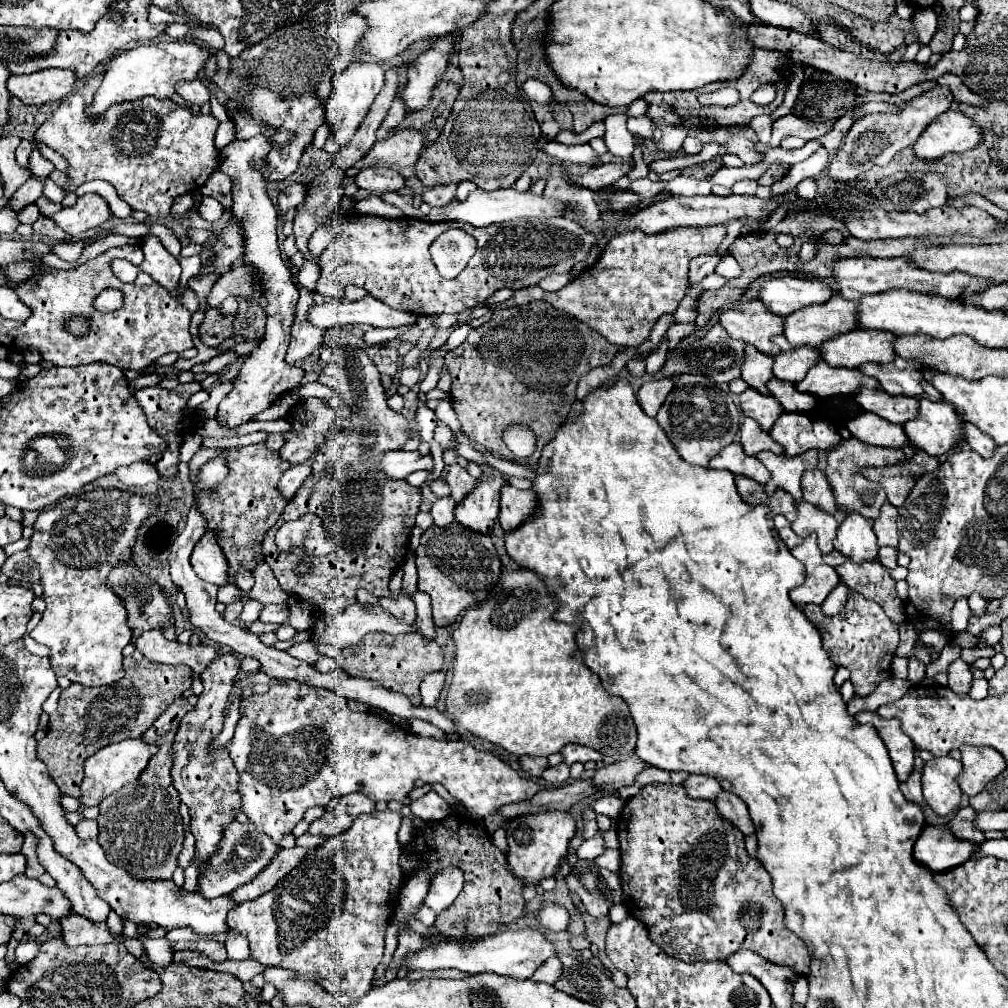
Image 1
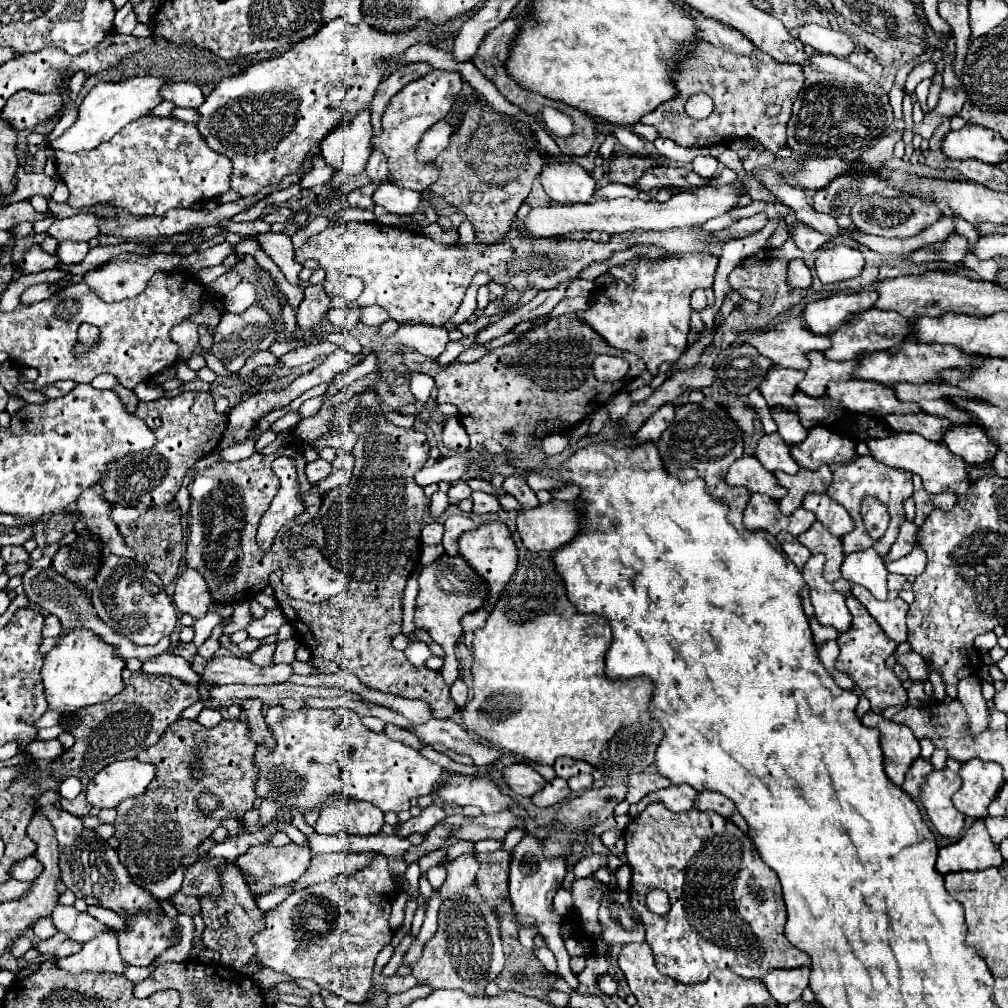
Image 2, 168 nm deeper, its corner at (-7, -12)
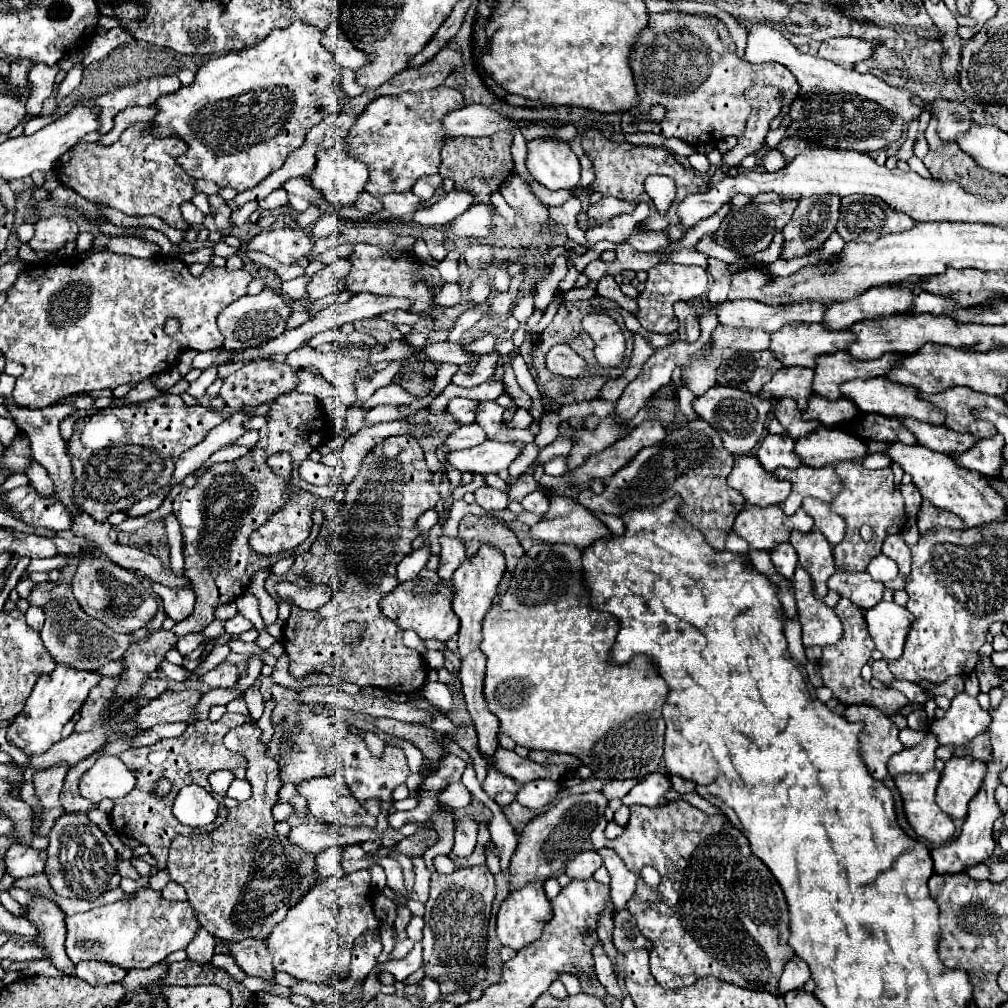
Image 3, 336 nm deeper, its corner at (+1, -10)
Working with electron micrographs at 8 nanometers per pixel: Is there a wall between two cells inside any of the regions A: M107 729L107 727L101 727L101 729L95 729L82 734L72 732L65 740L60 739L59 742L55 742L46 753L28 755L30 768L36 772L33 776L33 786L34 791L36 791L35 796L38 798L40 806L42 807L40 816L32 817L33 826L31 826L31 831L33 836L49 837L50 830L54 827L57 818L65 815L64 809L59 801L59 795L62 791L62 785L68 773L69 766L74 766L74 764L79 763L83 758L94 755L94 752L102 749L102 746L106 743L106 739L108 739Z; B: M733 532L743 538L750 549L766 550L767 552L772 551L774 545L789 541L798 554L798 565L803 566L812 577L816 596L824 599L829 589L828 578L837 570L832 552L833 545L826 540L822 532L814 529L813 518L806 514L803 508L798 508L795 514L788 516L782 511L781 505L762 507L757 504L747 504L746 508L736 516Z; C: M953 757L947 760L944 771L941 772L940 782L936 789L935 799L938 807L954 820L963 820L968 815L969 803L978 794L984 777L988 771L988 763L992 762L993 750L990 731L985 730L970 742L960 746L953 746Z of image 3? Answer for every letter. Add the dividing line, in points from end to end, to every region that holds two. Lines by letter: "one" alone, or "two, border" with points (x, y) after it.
A: two, border (68, 766), (63, 763), (36, 772)
B: two, border (813, 529), (807, 532), (795, 529), (789, 535), (789, 540)
C: two, border (953, 757), (970, 755), (980, 759), (986, 765)

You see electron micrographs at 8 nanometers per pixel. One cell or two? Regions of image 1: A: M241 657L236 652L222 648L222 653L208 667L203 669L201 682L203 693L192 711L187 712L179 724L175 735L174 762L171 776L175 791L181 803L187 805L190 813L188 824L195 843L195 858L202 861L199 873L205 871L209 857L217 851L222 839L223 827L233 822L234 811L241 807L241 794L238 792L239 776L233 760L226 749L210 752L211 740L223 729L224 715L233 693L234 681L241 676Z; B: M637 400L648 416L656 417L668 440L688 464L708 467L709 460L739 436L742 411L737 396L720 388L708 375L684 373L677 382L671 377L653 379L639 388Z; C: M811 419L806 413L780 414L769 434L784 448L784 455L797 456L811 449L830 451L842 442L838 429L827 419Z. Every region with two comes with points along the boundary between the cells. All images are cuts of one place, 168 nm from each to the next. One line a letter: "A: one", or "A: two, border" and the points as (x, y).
A: one
B: two, border (674, 381), (666, 398), (658, 408), (656, 416)
C: one

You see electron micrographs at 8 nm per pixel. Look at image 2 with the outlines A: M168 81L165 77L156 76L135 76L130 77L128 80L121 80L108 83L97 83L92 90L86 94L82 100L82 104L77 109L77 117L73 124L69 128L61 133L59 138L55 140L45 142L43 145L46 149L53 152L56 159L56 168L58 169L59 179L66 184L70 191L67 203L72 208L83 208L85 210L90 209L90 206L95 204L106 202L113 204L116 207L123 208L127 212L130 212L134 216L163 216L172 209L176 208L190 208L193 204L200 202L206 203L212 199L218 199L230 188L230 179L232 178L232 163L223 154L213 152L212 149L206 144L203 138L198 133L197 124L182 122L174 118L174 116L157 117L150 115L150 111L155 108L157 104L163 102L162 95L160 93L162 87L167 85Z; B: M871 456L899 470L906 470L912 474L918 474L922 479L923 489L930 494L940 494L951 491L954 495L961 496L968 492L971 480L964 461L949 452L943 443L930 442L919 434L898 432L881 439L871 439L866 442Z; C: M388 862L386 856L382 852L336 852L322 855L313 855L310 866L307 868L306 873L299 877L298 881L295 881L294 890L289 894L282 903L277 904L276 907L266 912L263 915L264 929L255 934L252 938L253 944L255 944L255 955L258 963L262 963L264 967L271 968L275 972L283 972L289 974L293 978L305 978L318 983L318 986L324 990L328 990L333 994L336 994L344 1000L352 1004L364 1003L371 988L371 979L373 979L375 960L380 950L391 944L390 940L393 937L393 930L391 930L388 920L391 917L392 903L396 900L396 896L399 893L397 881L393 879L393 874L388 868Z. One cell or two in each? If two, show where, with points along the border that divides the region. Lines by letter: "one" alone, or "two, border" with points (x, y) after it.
A: two, border (149, 115), (128, 123), (108, 141), (91, 149), (76, 152), (56, 150), (53, 153)
B: one
C: two, border (378, 855), (365, 867), (351, 875), (329, 877), (310, 884), (301, 890), (294, 890)

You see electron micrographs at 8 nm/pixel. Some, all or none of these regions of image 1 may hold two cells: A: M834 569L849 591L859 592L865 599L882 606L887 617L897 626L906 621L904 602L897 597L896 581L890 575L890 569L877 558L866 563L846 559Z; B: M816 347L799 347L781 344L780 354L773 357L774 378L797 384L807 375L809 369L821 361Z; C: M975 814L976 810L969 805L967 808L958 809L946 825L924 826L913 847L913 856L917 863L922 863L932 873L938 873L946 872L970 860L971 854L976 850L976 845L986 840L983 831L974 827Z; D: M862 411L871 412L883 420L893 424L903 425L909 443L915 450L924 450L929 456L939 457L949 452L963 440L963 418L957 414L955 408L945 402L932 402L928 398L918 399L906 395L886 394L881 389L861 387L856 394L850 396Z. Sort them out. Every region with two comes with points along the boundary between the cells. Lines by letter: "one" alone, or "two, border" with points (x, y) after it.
A: one
B: one
C: two, border (946, 825), (959, 839), (965, 839), (976, 844)
D: two, border (920, 399), (915, 417), (901, 424)

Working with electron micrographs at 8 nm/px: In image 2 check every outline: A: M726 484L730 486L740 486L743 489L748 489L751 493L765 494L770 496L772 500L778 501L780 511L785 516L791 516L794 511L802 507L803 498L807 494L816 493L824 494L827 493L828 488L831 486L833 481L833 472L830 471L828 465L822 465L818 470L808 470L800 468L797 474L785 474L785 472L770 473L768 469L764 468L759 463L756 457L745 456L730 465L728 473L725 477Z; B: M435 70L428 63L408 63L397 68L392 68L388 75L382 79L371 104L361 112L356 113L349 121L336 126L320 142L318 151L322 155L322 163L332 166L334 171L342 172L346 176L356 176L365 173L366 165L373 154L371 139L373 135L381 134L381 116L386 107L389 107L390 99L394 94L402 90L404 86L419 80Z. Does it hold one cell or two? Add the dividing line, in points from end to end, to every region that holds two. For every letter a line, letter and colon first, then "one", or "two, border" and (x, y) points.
A: two, border (775, 473), (777, 481), (786, 490), (785, 494), (778, 501)
B: two, border (369, 105), (370, 120), (373, 134)

